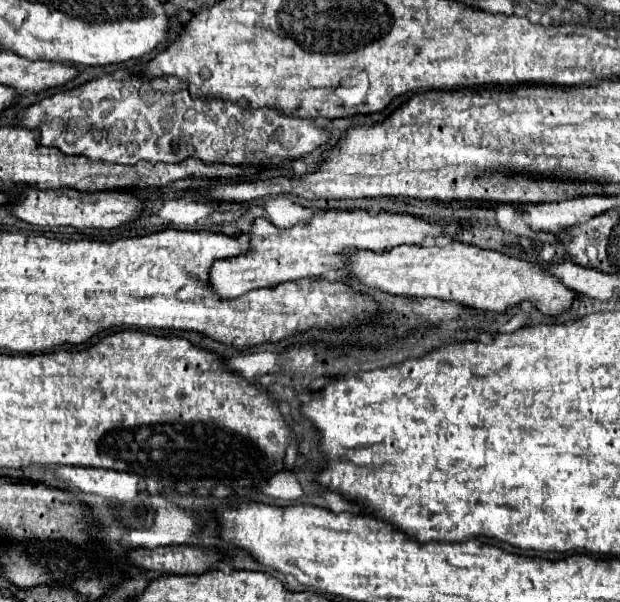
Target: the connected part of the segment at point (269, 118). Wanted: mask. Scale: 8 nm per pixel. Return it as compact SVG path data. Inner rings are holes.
M102 76L102 78L96 78L96 80L90 80L78 88L72 88L72 90L66 90L66 92L58 92L54 96L48 96L24 110L18 112L16 116L16 126L22 126L22 128L32 128L32 130L38 130L38 142L42 146L54 146L58 148L60 152L64 154L76 154L76 156L86 156L90 160L102 160L102 162L120 162L120 164L136 164L140 160L146 160L146 162L182 162L184 158L198 158L206 164L264 164L272 158L280 158L280 160L286 160L286 158L300 158L308 152L312 152L316 146L324 144L328 138L326 134L320 130L320 126L312 120L300 120L300 118L284 118L280 116L278 112L272 112L272 110L248 110L244 102L240 104L232 104L232 102L220 102L220 100L194 100L188 92L188 88L184 88L184 82L182 80L176 80L172 76L168 78L152 78L152 76L126 76L126 78L116 78L116 76Z

